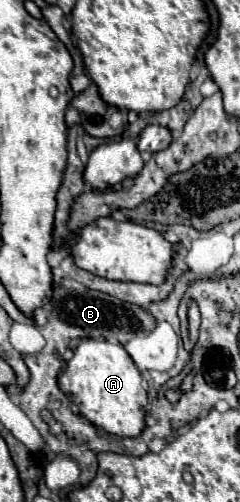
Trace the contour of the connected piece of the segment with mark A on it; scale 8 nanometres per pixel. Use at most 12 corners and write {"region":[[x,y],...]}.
{"region":[[83,340],[61,390],[97,428],[139,436],[147,390],[121,344]]}

